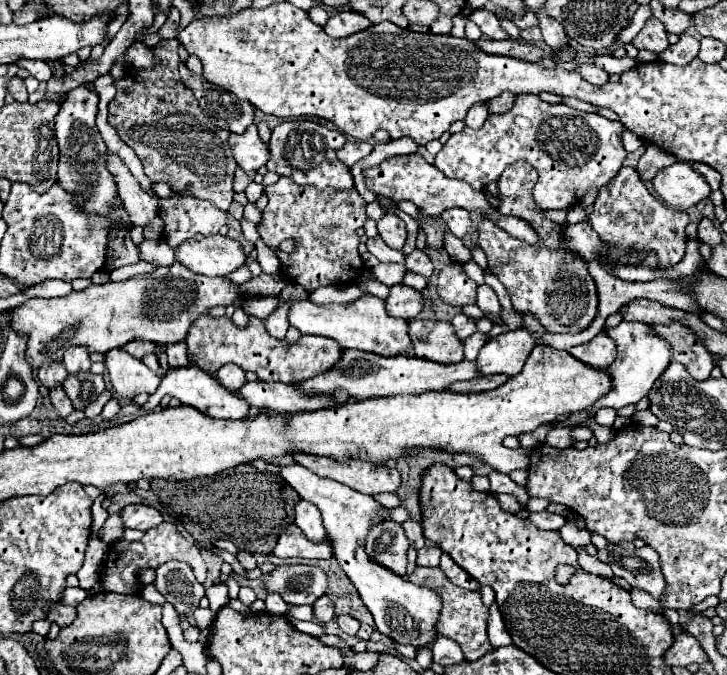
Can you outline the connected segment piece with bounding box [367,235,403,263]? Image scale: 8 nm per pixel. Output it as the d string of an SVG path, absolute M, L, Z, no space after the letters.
M379 235L367 241L367 249L383 263L403 263L403 253L395 251L395 249L389 249Z

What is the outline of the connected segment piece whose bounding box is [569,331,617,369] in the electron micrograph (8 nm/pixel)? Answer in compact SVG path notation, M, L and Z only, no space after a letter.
M601 331L599 335L595 335L591 339L591 343L577 345L569 353L573 357L577 357L579 361L599 369L599 367L609 367L615 361L617 347L615 347L615 341L607 335L607 331Z

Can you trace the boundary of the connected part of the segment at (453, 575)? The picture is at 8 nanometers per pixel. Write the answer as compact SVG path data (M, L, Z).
M447 553L441 555L441 569L445 571L445 575L449 577L451 583L455 583L457 587L463 587L463 589L481 589L481 583L475 583L475 579L471 579Z

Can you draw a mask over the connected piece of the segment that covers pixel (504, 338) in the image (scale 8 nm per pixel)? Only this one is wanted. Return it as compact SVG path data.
M525 327L489 339L475 359L479 377L495 373L505 373L509 377L517 375L523 369L533 347L535 339Z

